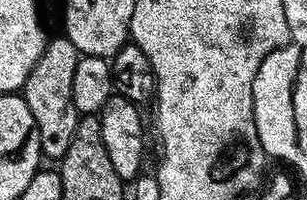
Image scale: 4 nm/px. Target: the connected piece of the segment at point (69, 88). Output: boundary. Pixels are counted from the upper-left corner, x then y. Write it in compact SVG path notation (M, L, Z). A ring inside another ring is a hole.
M65 34L52 35L43 48L37 66L23 83L21 95L33 114L35 129L39 135L39 151L52 162L62 160L69 142L73 142L73 130L77 130L80 113L73 106L73 70L77 70L80 53Z

